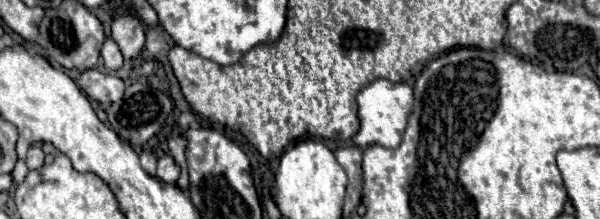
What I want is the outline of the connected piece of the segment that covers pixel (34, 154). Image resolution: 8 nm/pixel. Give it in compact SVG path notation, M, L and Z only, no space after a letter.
M39 144L31 146L29 152L27 152L27 166L29 166L29 170L41 168L41 166L43 166L43 158L45 158L45 154L43 154L41 146L39 146Z

